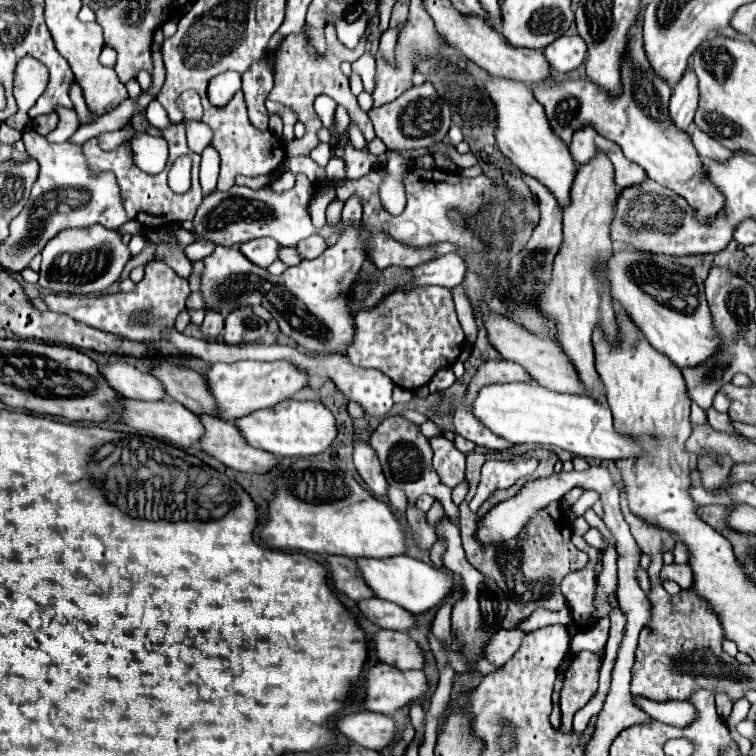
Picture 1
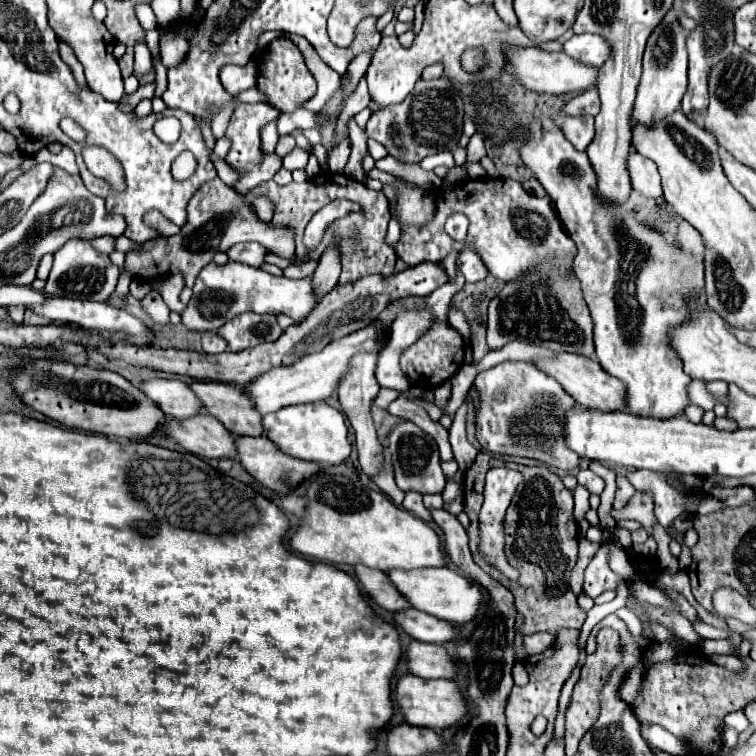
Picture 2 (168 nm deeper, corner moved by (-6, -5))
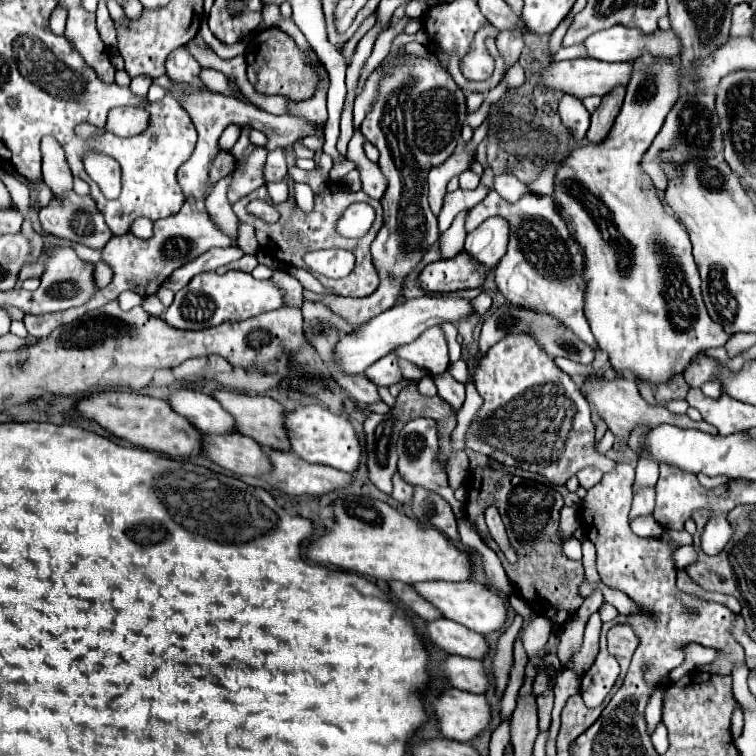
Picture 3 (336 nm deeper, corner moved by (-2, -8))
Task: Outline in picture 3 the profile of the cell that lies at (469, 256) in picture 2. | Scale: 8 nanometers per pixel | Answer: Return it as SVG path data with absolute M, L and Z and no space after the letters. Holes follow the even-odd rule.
M489 217L475 231L467 235L465 251L485 269L491 271L507 249L509 225L501 217Z

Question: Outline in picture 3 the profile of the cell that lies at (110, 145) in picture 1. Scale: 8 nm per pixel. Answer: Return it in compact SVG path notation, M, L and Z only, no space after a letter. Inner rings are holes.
M135 77L133 81L131 81L131 85L129 85L129 89L137 95L137 97L141 97L141 99L145 99L147 97L147 89L151 87L151 79L149 77Z

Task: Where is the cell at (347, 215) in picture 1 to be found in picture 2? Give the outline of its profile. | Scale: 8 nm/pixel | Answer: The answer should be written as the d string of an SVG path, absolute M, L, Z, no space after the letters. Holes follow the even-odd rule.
M227 262L225 266L207 264L193 286L193 296L181 314L181 324L197 332L217 332L225 322L243 312L257 314L285 314L297 322L303 322L305 316L315 308L317 298L313 296L311 278L289 280L285 276L271 276L259 268L251 268L239 262Z

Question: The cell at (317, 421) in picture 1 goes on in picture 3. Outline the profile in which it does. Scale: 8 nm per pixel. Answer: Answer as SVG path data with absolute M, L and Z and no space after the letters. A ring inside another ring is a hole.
M307 405L307 407L297 407L295 411L285 413L285 427L287 427L287 437L291 441L291 449L301 459L309 463L331 465L347 473L359 467L359 461L361 461L359 439L355 435L353 425L345 417L333 415L321 405Z

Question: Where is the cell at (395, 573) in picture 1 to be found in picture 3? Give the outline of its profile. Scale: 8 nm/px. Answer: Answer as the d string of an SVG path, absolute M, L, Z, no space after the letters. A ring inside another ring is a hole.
M427 581L427 583L413 583L413 589L427 599L445 619L451 619L459 625L465 625L467 629L487 635L491 631L501 629L507 617L505 601L503 597L495 591L489 589L487 585L473 583L473 581L461 581L461 583L449 583L449 581Z

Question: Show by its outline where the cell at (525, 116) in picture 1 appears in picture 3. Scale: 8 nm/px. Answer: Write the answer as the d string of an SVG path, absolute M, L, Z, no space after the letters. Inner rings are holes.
M643 55L643 59L637 59L635 61L635 67L639 67L639 71L635 71L635 75L631 77L631 83L627 85L627 95L625 95L625 103L615 119L615 127L611 129L609 137L601 143L601 145L583 145L579 147L577 151L573 151L567 161L557 169L557 175L555 175L555 193L553 193L553 199L555 203L559 205L559 211L561 211L561 217L567 221L569 229L571 229L571 235L573 239L583 247L583 281L585 281L585 317L591 325L591 331L595 335L595 341L599 345L601 351L605 351L609 355L609 363L615 371L621 371L621 373L631 373L633 379L639 379L639 381L647 381L651 383L653 387L659 385L659 383L667 383L669 379L673 379L673 375L679 375L685 371L687 363L693 359L695 353L699 351L705 351L705 349L711 349L711 347L723 347L731 337L733 333L725 333L723 327L719 327L717 323L711 321L711 317L707 315L707 309L703 305L703 299L701 299L701 279L699 279L699 271L697 271L697 265L693 261L693 255L691 255L691 243L689 243L689 235L685 231L685 227L671 215L667 215L663 211L663 205L651 185L651 179L647 175L641 173L639 169L639 161L643 157L643 153L649 149L649 145L653 143L655 135L659 133L659 129L663 127L663 121L667 117L667 113L671 111L671 107L677 103L679 95L681 95L681 85L679 85L679 79L675 79L675 63L671 59L651 59L651 55Z

